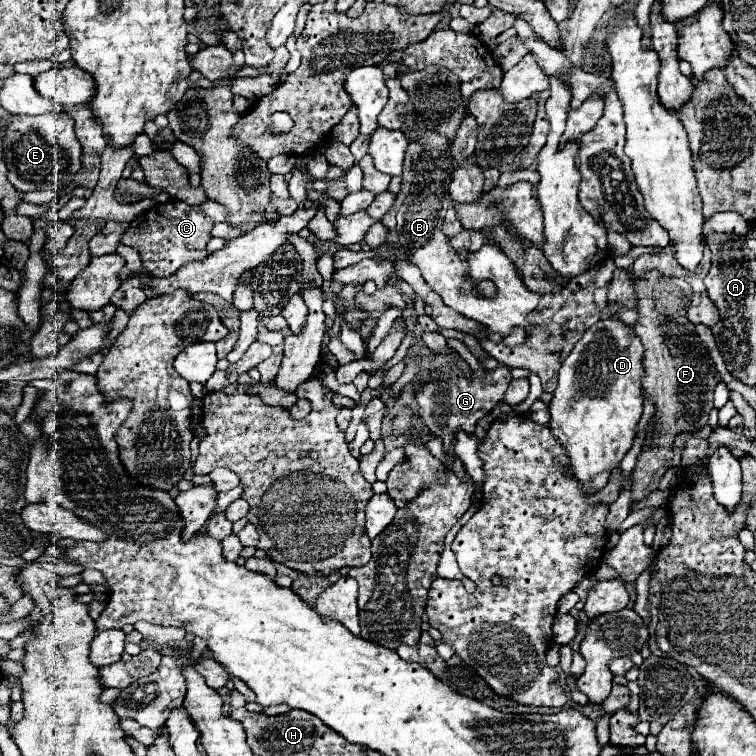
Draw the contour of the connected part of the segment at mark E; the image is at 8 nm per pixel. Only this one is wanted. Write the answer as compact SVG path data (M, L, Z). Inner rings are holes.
M65 113L43 117L11 115L3 137L3 153L7 157L7 179L17 191L61 191L83 167L83 149L73 133L73 119Z

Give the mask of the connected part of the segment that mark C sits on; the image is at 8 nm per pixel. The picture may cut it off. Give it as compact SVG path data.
M169 201L141 213L135 221L131 221L129 229L121 237L121 243L131 245L139 251L149 275L169 277L187 261L207 257L205 245L211 239L211 229L213 221L207 219L197 207L191 207L183 201Z

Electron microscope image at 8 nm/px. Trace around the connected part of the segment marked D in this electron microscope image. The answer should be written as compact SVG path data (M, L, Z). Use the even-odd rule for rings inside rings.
M603 317L593 327L589 327L577 341L569 357L559 369L559 385L549 403L551 411L551 431L565 445L571 459L571 471L589 493L603 489L609 479L611 469L615 469L623 455L631 449L635 439L635 427L643 413L643 345L635 331L625 325L619 317Z

